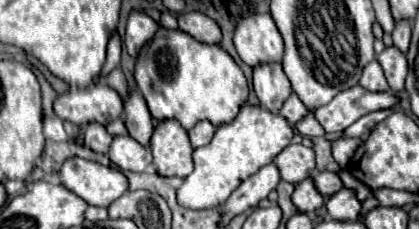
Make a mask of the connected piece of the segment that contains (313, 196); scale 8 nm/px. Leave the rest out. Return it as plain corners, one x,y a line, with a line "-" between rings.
306,177
302,183
296,185
294,193
292,193
292,203
306,213
314,213
318,207
324,205
324,197
320,195
320,191
314,185
314,177

